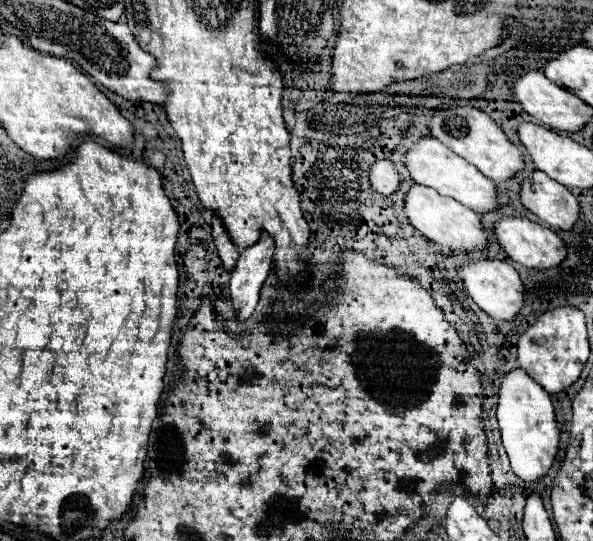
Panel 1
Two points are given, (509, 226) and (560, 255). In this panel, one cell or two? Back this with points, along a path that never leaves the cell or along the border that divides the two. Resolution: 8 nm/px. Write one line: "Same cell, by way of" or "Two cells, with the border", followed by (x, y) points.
Same cell, by way of (512, 226)

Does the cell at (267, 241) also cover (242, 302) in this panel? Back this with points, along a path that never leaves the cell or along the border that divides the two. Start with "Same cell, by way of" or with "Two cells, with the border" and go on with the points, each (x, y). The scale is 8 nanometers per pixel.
Same cell, by way of (250, 263), (249, 290)

